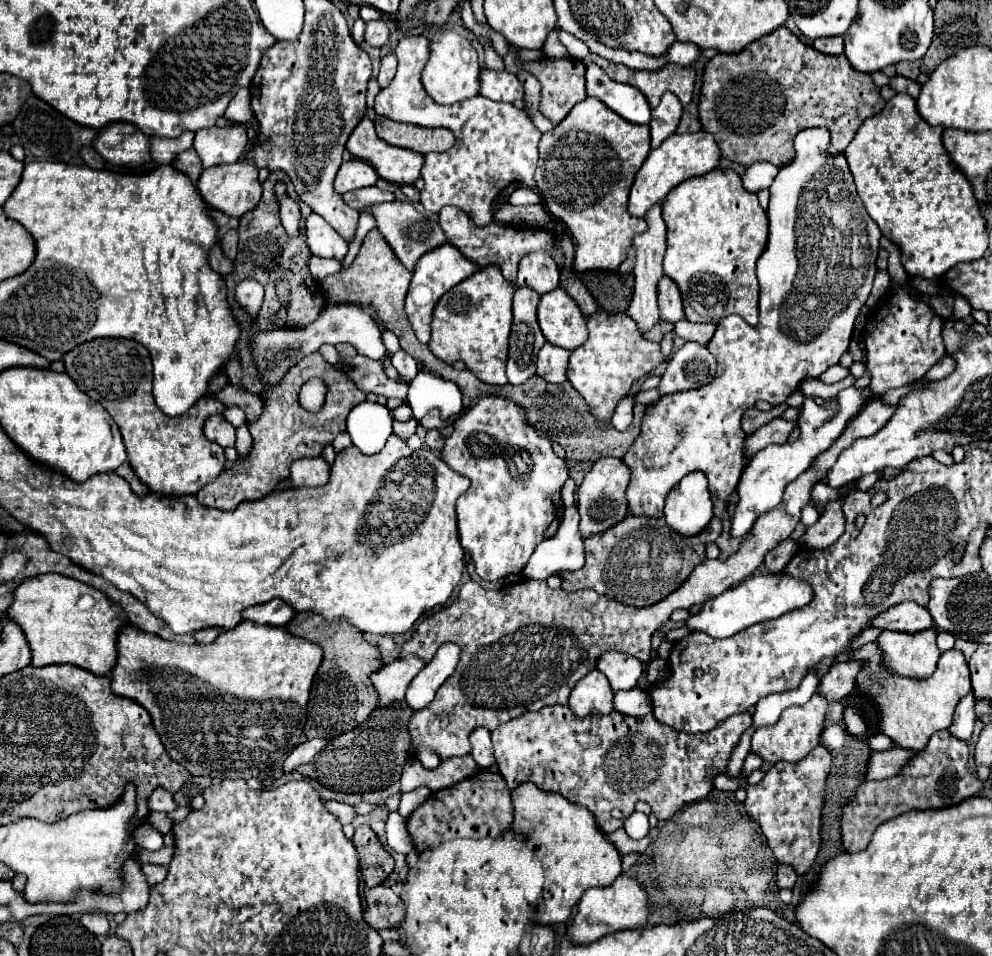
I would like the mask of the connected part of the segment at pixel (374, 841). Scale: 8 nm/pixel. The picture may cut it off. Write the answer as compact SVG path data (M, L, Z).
M359 825L351 839L359 853L359 867L367 887L381 885L393 871L393 857L383 849L377 835L367 825Z

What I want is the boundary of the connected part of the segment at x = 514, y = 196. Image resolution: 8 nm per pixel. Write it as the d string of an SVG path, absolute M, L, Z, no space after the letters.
M519 187L519 189L515 189L515 191L511 193L509 203L511 203L511 205L531 205L531 203L541 203L541 201L539 201L539 195L537 195L533 189L529 189L529 187Z

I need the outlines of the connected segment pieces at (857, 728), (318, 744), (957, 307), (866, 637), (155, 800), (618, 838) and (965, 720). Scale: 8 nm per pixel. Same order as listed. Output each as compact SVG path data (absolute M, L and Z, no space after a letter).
M851 705L845 709L845 723L847 723L847 731L851 731L851 735L865 735L867 733L867 723L865 723L863 713Z
M309 739L305 743L301 743L299 747L295 747L295 751L291 751L291 755L287 757L285 765L283 765L283 773L291 773L295 771L299 765L309 763L329 741L325 739Z
M955 297L955 305L953 305L953 313L951 313L951 321L965 321L965 317L969 317L971 313L971 305L967 303L967 299L963 297Z
M869 627L865 629L861 634L852 640L851 647L853 649L859 649L864 644L869 642L875 642L882 630L876 627Z
M163 789L153 791L153 795L149 799L149 807L157 809L157 811L175 811L177 809L177 805L173 801L173 795L167 793L167 791L163 791Z
M617 829L617 831L609 833L607 839L609 839L609 843L615 845L619 855L627 855L627 853L639 853L641 855L649 847L649 837L645 837L641 841L635 841L625 833L625 829Z
M969 693L959 701L955 709L955 723L949 727L949 731L963 741L969 741L973 733L973 723L975 723L973 707L975 707L975 697Z

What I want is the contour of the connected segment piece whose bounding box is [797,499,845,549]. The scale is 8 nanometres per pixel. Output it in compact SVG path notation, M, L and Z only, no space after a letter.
M841 499L829 501L825 505L825 511L819 515L819 521L811 527L807 527L805 535L797 541L797 545L805 545L811 549L825 549L831 547L839 535L845 531L845 519L841 511Z

